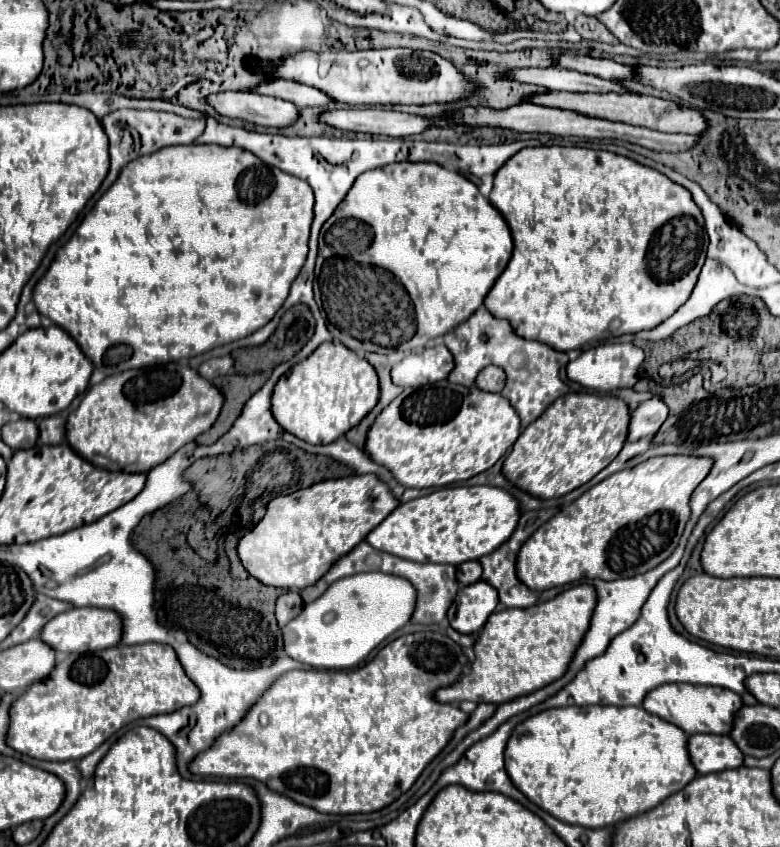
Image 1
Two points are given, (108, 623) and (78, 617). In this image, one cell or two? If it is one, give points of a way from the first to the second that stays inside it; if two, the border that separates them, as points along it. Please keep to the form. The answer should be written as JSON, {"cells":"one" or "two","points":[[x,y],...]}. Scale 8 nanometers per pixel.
{"cells":"one","points":[[94,621]]}

